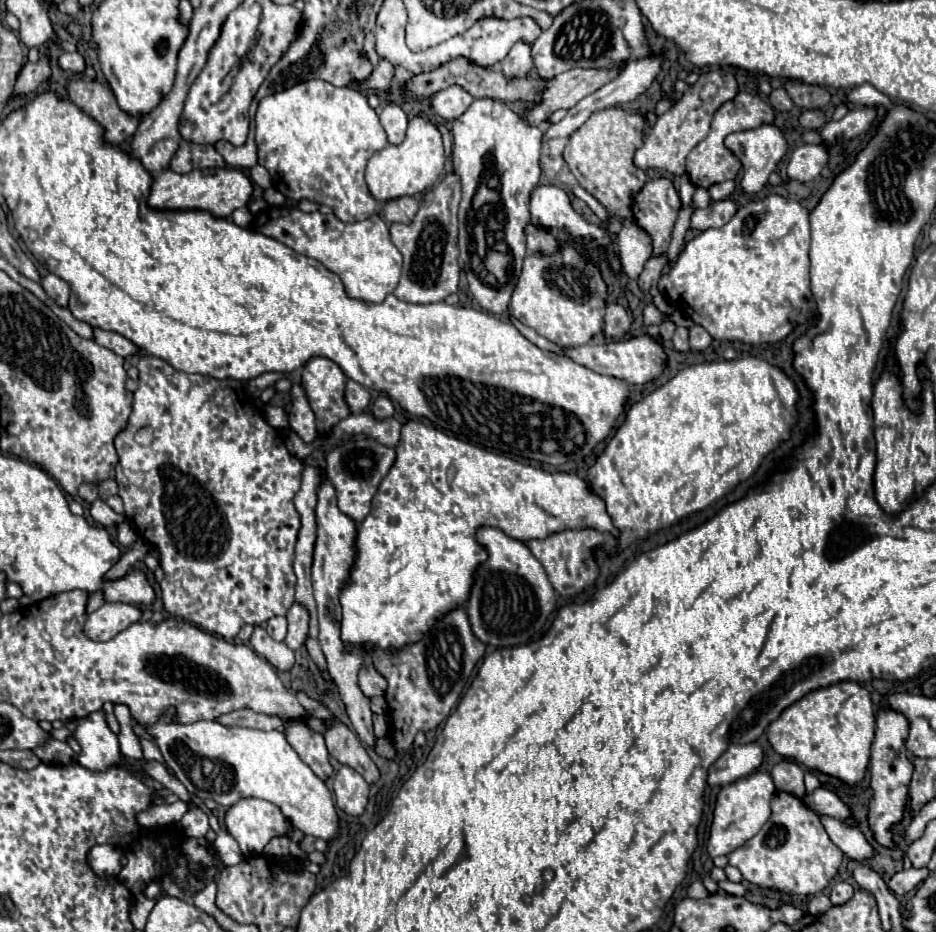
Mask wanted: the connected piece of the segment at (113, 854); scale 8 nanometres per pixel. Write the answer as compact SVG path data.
M110 844L94 846L88 854L88 864L100 878L118 876L122 870L122 852Z

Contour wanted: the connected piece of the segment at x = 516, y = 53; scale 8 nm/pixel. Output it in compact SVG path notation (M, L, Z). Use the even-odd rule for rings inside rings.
M524 42L514 44L510 54L502 60L502 72L506 78L524 78L532 70L532 58L530 58L530 46Z

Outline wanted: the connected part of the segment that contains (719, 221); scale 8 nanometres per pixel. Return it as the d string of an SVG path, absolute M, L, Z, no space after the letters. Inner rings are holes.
M730 198L720 200L720 202L712 202L708 208L704 210L696 210L692 216L692 228L696 230L708 230L708 228L720 228L726 222L730 222L732 214L736 214L738 204Z

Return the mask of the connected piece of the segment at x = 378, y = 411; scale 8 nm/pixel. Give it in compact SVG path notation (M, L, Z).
M380 396L378 400L374 400L374 402L372 402L372 414L374 414L376 418L390 418L390 416L394 414L394 406L392 406L390 398Z

